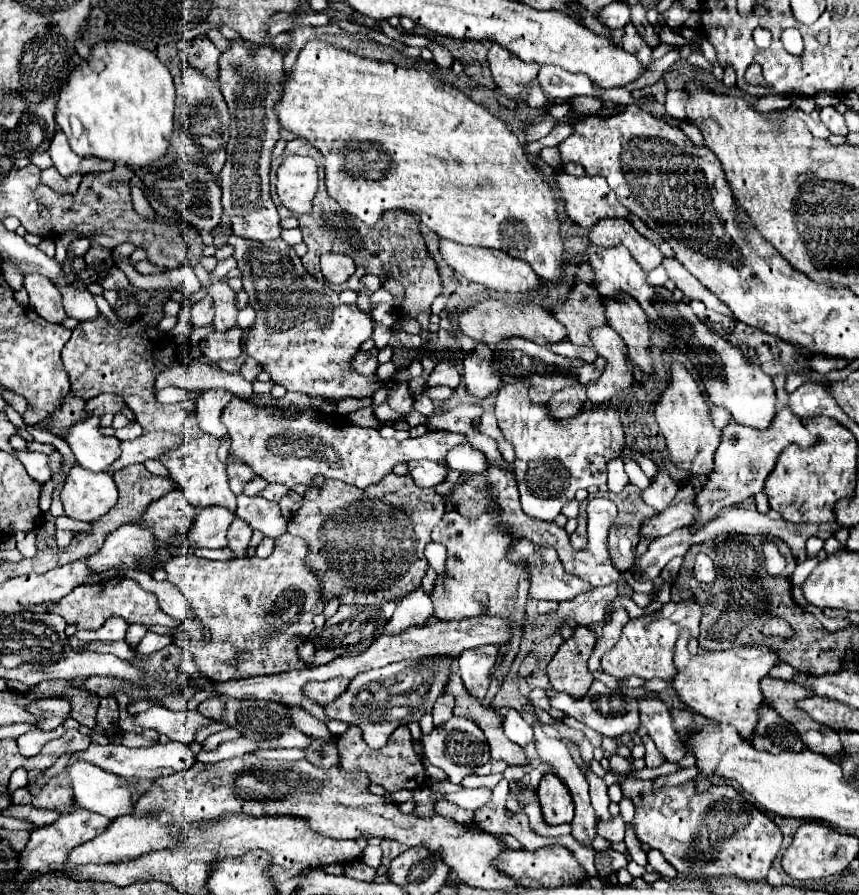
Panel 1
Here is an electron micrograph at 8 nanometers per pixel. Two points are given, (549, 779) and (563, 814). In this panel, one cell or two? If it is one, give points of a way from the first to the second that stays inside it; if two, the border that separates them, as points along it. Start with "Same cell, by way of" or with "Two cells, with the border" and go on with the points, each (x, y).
Same cell, by way of (558, 797)

